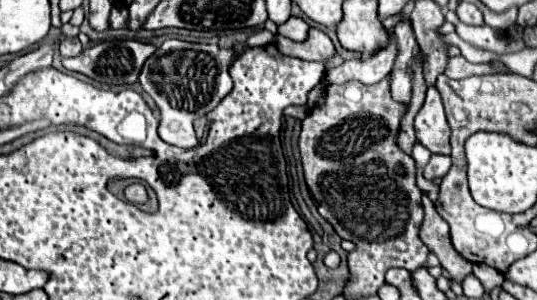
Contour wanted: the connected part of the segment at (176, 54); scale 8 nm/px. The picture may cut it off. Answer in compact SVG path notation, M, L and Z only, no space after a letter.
M169 38L151 58L145 60L139 82L161 112L159 136L163 142L185 150L199 146L193 120L211 112L233 90L229 66L235 58L237 52L233 48L223 50L217 44L193 44L179 38Z

